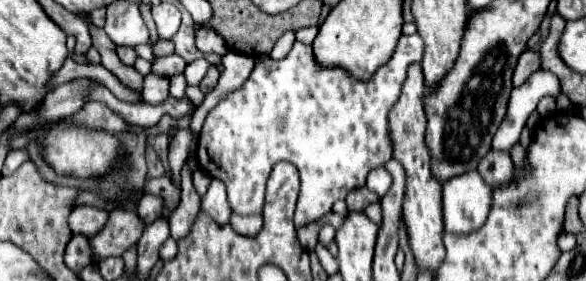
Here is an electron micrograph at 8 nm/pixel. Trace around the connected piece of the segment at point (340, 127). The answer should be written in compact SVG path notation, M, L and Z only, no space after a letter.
M401 35L399 45L389 59L369 81L357 81L341 69L321 69L313 61L313 51L309 45L295 41L289 55L281 61L267 59L265 63L255 65L249 79L241 89L229 93L215 109L209 111L201 135L199 149L195 153L199 167L215 179L221 179L227 185L229 205L239 215L261 215L265 199L265 183L277 161L291 161L301 175L295 212L296 229L323 217L331 211L331 205L337 199L345 199L351 189L363 187L365 177L371 169L381 167L391 159L391 141L387 133L387 113L399 97L407 65L411 61L421 61L423 41L415 35Z

